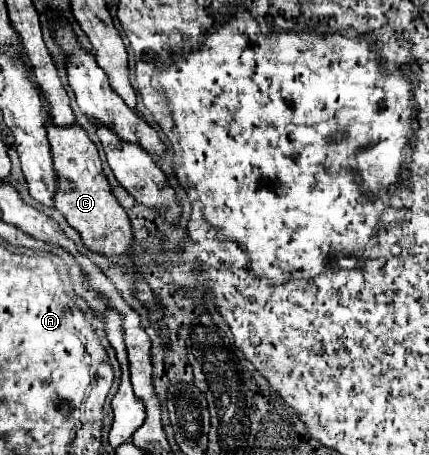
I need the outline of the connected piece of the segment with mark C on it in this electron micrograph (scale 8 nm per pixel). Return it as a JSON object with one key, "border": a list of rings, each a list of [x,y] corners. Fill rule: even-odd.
{"border":[[[49,126],[47,136],[51,142],[53,162],[57,170],[57,182],[59,190],[53,196],[55,208],[67,218],[69,226],[79,232],[85,246],[89,246],[91,252],[101,256],[131,256],[131,238],[133,228],[127,212],[123,206],[115,200],[111,192],[111,184],[107,182],[101,160],[97,154],[95,144],[89,140],[87,132],[81,126],[69,126],[69,128],[57,128]]]}

